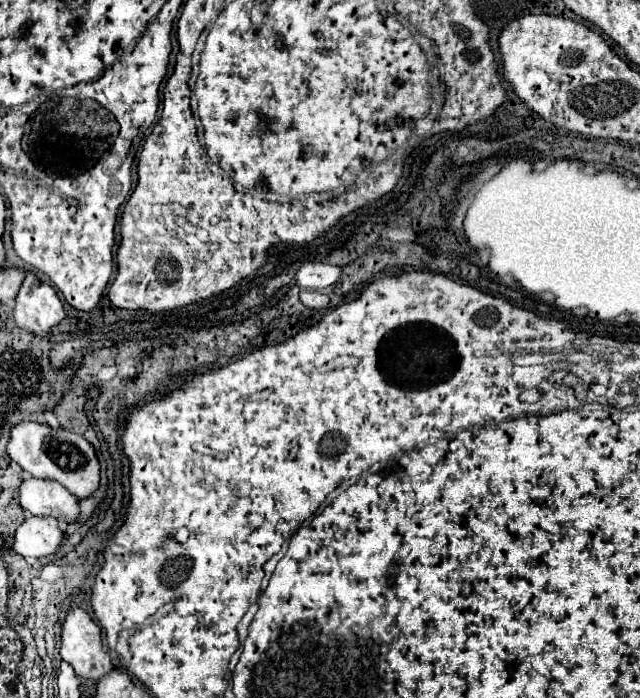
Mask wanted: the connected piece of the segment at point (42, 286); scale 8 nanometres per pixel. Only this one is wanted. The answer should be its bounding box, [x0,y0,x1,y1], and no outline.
[15,272,65,338]

